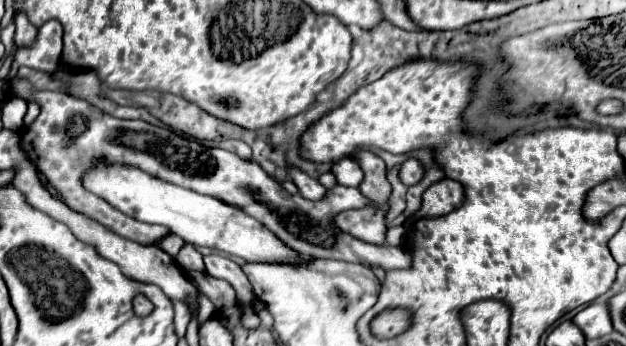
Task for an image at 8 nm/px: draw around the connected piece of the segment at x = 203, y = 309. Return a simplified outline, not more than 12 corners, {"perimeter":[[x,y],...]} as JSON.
{"perimeter":[[199,291],[198,322],[214,315],[213,303]]}

